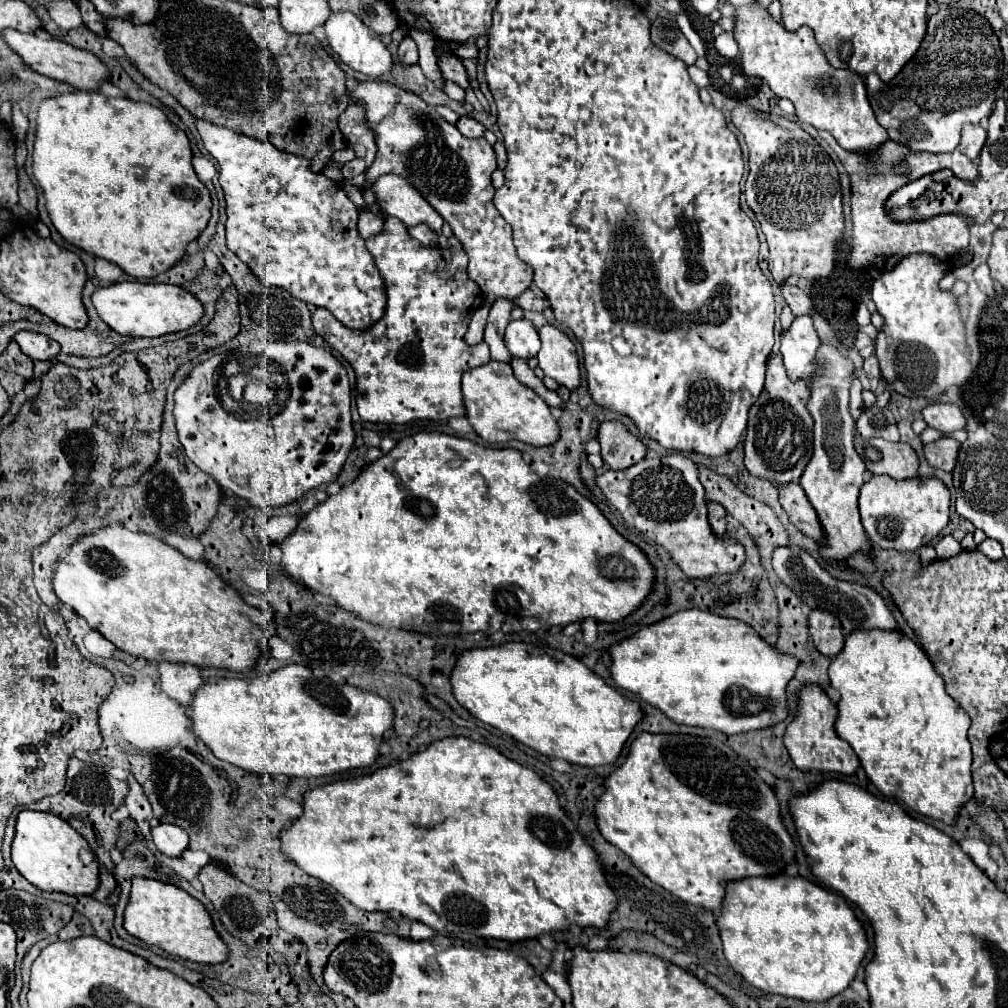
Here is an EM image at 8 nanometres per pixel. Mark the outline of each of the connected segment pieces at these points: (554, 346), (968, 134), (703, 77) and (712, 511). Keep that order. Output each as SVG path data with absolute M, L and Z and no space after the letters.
M543 325L539 329L539 337L541 351L537 359L545 377L555 379L567 389L579 387L579 361L571 339L553 325Z
M965 125L961 133L959 151L969 157L973 163L979 161L979 153L987 141L987 131L981 125Z
M695 65L689 67L689 77L695 81L695 85L697 85L699 89L705 89L705 87L709 85L709 77L707 77L707 73L701 71L701 69L697 69Z
M707 503L707 507L709 507L709 525L711 525L713 533L717 537L723 537L725 535L725 517L727 517L727 511L719 503Z

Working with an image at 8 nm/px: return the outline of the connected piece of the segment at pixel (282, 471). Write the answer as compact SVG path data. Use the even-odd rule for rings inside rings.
M253 341L229 353L217 353L195 365L173 397L175 427L187 457L221 487L257 507L281 507L321 483L335 481L355 445L347 371L329 349L315 347L307 341ZM237 373L261 377L271 389L273 401L263 405L235 401L229 395L227 379Z

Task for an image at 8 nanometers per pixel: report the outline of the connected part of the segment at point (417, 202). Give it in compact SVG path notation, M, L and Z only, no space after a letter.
M381 175L371 185L371 193L375 195L375 201L381 205L385 215L401 219L407 227L425 223L433 231L439 231L443 225L441 215L403 177Z

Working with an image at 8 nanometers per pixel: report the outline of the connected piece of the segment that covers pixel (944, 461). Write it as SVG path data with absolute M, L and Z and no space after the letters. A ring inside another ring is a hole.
M941 437L939 441L925 445L925 455L927 455L927 461L931 467L951 473L957 465L959 449L961 449L959 441L951 439L951 437Z

